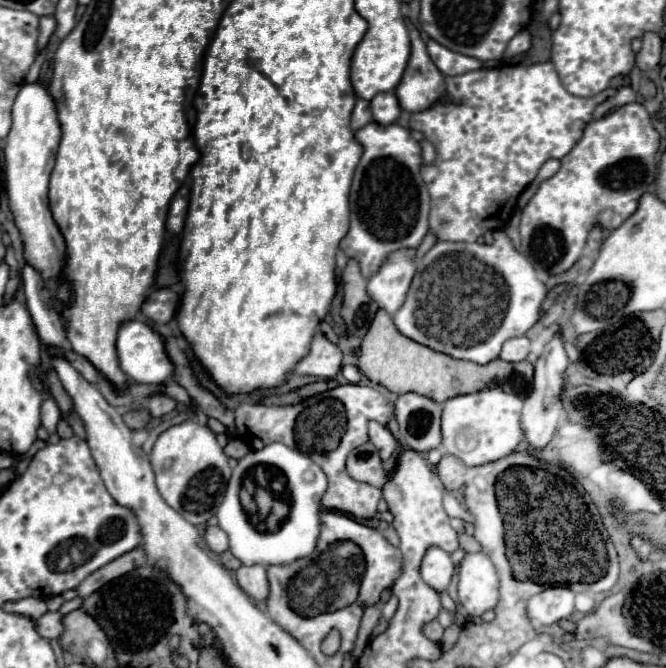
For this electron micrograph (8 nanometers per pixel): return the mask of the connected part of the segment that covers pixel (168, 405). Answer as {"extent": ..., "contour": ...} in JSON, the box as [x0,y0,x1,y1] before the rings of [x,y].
{"extent":[147,395,177,417],"contour":[[[157,395],[157,397],[151,397],[151,399],[149,399],[147,409],[149,409],[151,417],[161,417],[161,415],[173,411],[175,405],[177,405],[175,399],[171,399],[171,397],[167,397],[167,395]]]}

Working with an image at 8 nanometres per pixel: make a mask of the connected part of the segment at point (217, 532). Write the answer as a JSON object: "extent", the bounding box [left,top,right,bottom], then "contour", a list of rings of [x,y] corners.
{"extent":[205,527,229,555],"contour":[[[207,527],[207,529],[205,529],[205,543],[207,543],[209,551],[213,551],[215,555],[221,555],[221,553],[227,551],[227,547],[229,547],[227,533],[221,531],[219,527]]]}

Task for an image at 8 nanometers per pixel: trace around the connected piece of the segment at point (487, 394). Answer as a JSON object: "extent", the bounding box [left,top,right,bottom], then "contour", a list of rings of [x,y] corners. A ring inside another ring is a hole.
{"extent":[441,387,523,467],"contour":[[[501,387],[483,389],[479,393],[447,399],[443,403],[443,415],[441,415],[445,453],[461,459],[469,467],[485,465],[495,459],[503,459],[511,455],[517,449],[519,441],[523,439],[523,431],[519,425],[521,407],[523,407],[523,399],[505,393]]]}

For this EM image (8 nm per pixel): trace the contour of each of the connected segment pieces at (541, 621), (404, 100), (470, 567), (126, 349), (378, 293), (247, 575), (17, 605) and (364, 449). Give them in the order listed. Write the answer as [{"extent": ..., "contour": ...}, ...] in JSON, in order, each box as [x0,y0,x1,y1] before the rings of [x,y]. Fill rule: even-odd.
[{"extent":[527,585,573,625],"contour":[[[565,585],[547,587],[527,601],[527,615],[537,625],[553,625],[571,617],[573,611],[573,591]]]},{"extent":[395,19,445,113],"contour":[[[407,19],[407,29],[411,31],[411,59],[407,63],[407,71],[395,95],[399,99],[399,107],[409,113],[423,111],[431,107],[437,99],[445,97],[443,75],[427,55],[427,47],[421,39],[419,29]]]},{"extent":[459,553,499,615],"contour":[[[467,553],[459,567],[459,603],[467,615],[483,615],[499,599],[499,579],[485,553]]]},{"extent":[117,321,173,383],"contour":[[[125,321],[117,333],[117,357],[121,371],[139,383],[163,383],[173,375],[173,363],[169,361],[163,345],[163,337],[157,335],[143,321]]]},{"extent":[367,249,415,315],"contour":[[[403,249],[403,251],[395,251],[393,255],[389,255],[389,259],[381,265],[381,269],[367,281],[367,293],[371,295],[371,303],[375,303],[375,306],[379,306],[379,309],[385,309],[387,315],[393,315],[397,313],[397,309],[403,305],[405,301],[405,295],[409,291],[409,285],[411,285],[411,279],[415,275],[415,249]]]},{"extent":[235,565,269,603],"contour":[[[241,565],[235,571],[237,583],[241,585],[241,589],[255,599],[257,603],[265,603],[267,595],[269,595],[269,581],[267,581],[267,569],[263,565],[253,565],[253,567],[245,567]]]},{"extent":[5,597,49,621],"contour":[[[27,597],[27,599],[19,599],[19,601],[7,601],[5,603],[5,611],[9,613],[17,613],[17,615],[23,615],[23,617],[29,617],[33,621],[37,621],[41,615],[45,615],[49,609],[45,605],[43,599],[33,599],[33,597]]]},{"extent":[347,441,387,487],"contour":[[[369,441],[365,445],[357,447],[347,457],[347,473],[355,481],[363,481],[363,483],[369,483],[373,487],[383,487],[387,483],[387,473],[383,471],[381,457]]]}]

